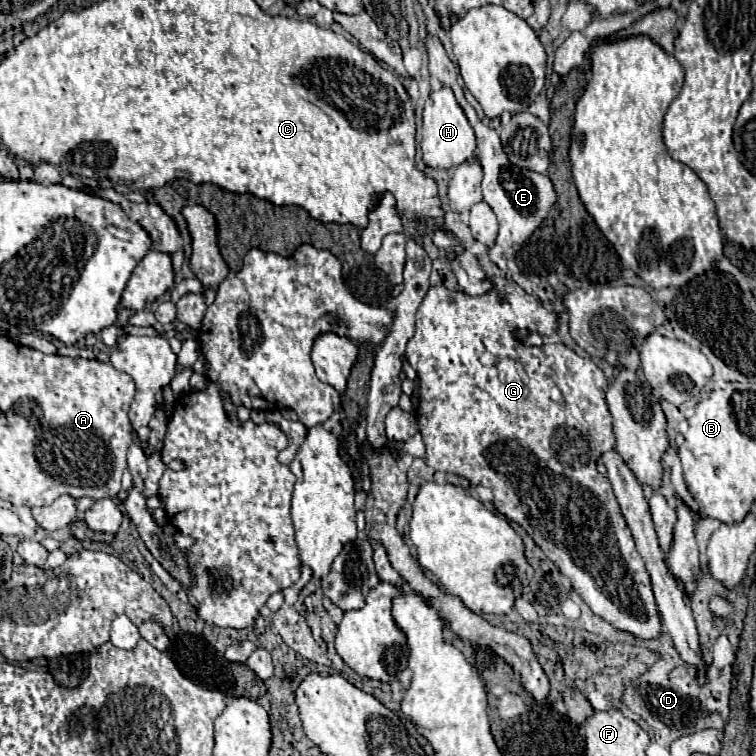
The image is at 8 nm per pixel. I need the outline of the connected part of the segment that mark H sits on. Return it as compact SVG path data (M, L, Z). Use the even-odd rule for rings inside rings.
M443 87L441 91L433 91L429 95L429 101L425 103L421 149L423 149L425 165L433 167L433 169L453 169L461 163L467 163L477 153L475 133L463 113L463 109L459 107L455 95L447 87Z

